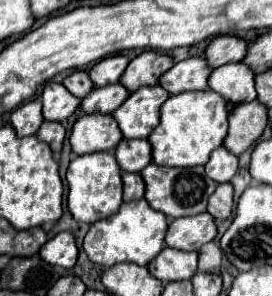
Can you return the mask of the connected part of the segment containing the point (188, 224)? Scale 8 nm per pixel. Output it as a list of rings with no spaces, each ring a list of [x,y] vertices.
[[[198,213],[192,217],[178,217],[170,223],[166,233],[166,245],[184,251],[198,251],[204,243],[216,237],[218,229],[208,213]]]

